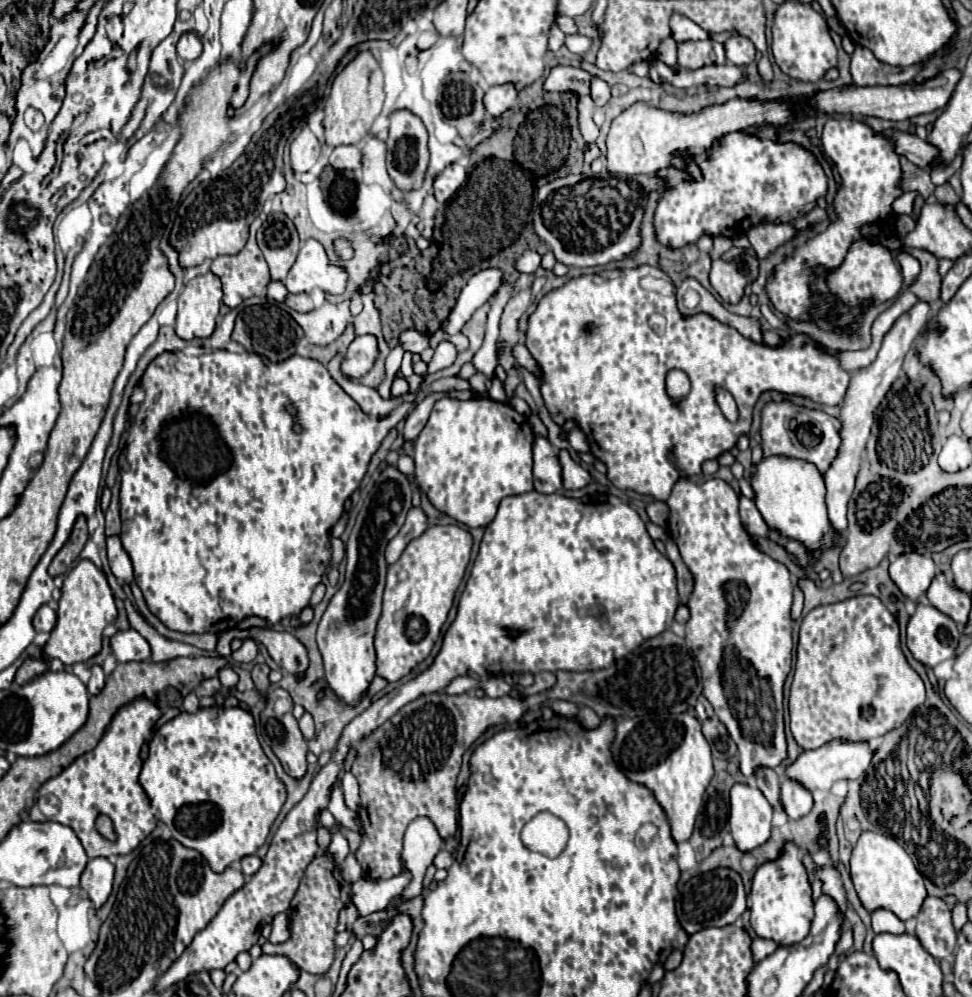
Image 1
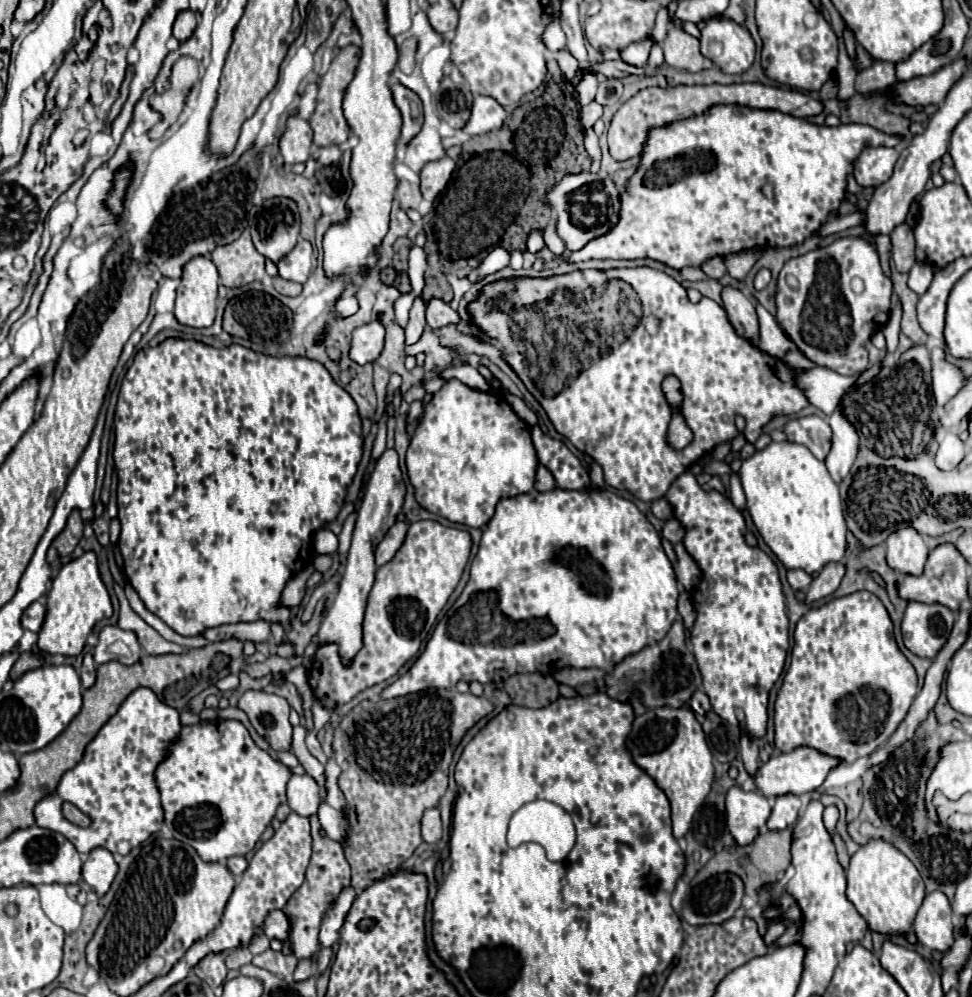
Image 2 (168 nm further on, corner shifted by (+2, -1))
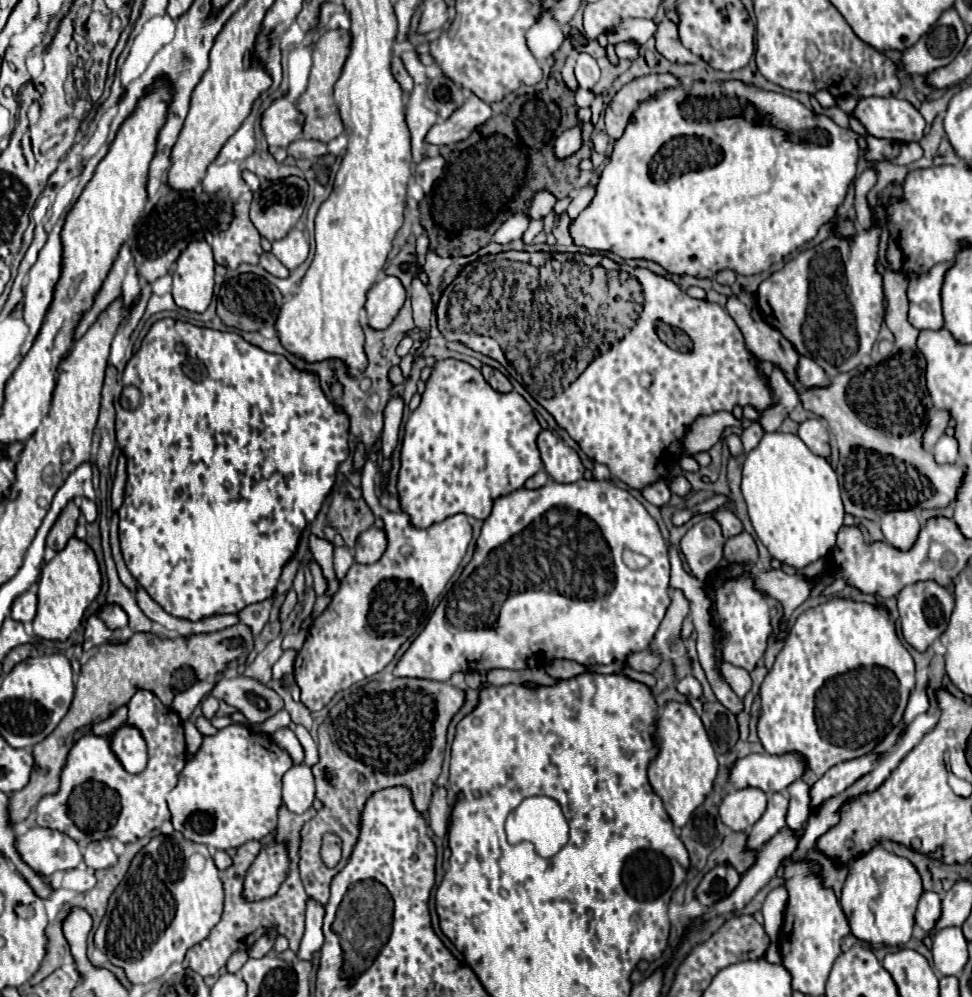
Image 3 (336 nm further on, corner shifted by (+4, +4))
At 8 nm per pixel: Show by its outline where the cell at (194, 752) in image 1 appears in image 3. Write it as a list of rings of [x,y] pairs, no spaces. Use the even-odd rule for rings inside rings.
[[[230,724],[214,736],[204,736],[200,750],[186,762],[184,770],[178,774],[174,790],[168,794],[174,830],[182,832],[184,838],[192,842],[214,846],[218,850],[238,848],[248,840],[262,840],[276,828],[276,812],[282,804],[282,776],[292,768],[292,764],[292,758],[280,746],[276,754],[268,736],[256,734],[240,724]]]

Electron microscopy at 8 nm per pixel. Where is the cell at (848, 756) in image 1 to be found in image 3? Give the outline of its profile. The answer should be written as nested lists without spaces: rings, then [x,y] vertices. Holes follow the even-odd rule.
[[[786,752],[780,756],[770,754],[750,754],[736,760],[730,782],[736,788],[760,788],[766,794],[784,792],[792,782],[802,778],[806,772],[806,762],[802,754]]]

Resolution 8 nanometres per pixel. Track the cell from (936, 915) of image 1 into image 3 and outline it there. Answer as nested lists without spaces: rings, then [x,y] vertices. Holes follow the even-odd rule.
[[[924,892],[916,908],[916,924],[930,934],[936,928],[940,914],[942,914],[942,898],[936,892]]]

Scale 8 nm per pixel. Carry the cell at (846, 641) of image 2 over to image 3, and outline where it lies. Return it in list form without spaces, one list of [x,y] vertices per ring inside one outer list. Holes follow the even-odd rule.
[[[832,598],[802,612],[790,628],[784,648],[760,688],[762,716],[758,720],[758,736],[768,754],[796,750],[806,758],[808,768],[822,776],[844,760],[872,752],[884,740],[884,734],[900,724],[912,688],[914,660],[900,644],[890,612],[884,606],[872,606],[868,602]],[[868,668],[878,668],[878,674],[866,674]]]

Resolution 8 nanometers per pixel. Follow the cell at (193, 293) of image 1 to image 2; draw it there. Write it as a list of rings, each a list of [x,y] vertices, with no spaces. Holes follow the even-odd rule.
[[[210,257],[190,259],[176,291],[176,319],[188,327],[210,327],[216,315],[216,291],[218,271]]]

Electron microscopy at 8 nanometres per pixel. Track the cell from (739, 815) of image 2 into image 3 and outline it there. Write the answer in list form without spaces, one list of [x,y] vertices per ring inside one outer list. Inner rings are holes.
[[[744,788],[724,796],[720,804],[720,818],[726,826],[742,832],[756,824],[756,820],[766,810],[768,796],[758,788]]]

